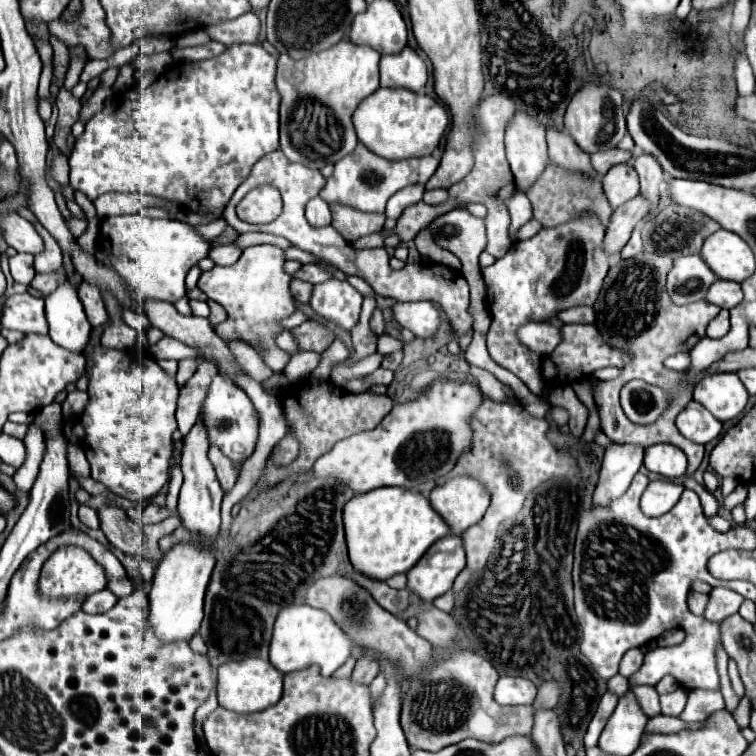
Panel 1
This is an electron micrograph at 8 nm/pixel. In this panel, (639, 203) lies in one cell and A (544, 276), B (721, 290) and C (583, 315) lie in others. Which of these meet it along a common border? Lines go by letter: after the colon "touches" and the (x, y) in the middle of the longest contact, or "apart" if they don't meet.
A: touches (604, 246)
B: apart
C: apart

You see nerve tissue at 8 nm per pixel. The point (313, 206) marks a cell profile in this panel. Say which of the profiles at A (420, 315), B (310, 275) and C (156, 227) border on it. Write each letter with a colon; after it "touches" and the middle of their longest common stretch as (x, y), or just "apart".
A: apart
B: apart
C: apart

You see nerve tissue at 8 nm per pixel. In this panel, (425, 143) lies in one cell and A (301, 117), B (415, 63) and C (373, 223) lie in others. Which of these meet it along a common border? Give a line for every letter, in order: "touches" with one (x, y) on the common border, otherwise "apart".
A: touches (355, 111)
B: touches (402, 88)
C: apart

